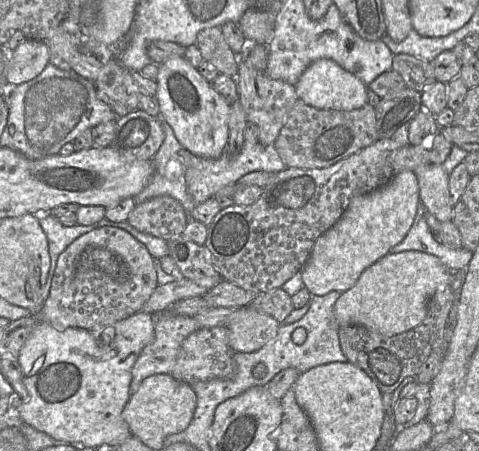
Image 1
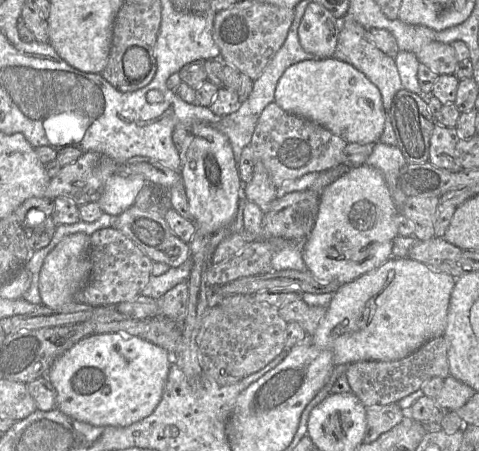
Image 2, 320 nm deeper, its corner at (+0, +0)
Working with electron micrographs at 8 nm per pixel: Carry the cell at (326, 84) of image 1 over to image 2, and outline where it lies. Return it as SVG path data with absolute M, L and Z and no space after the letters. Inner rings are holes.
M333 57L304 60L287 68L278 81L275 103L288 113L322 125L347 143L377 143L386 119L386 110L379 89L354 66Z

